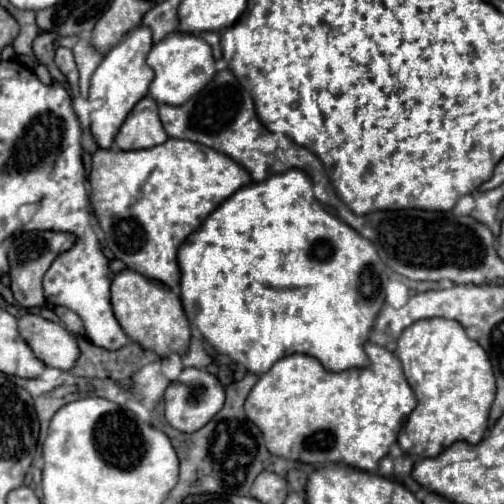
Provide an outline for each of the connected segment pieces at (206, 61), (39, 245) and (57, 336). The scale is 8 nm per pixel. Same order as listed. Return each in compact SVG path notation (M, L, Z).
M174 31L166 35L162 41L154 43L148 53L148 65L154 71L154 81L150 83L148 95L156 103L168 103L168 105L182 105L184 101L188 101L188 97L196 95L216 75L210 45L200 35L182 31Z
M20 231L18 235L14 235L8 251L8 265L10 265L10 289L18 305L44 307L42 277L56 259L56 255L68 251L74 245L74 241L76 237L72 237L72 233L56 233L56 231Z
M26 313L18 317L18 331L28 347L34 351L34 355L50 367L68 371L80 355L74 335L62 325L46 321L40 315Z

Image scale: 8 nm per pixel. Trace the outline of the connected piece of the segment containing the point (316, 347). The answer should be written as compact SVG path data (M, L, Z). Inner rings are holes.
M290 169L284 173L270 175L266 181L242 187L232 197L228 197L222 205L218 205L204 221L202 225L186 237L186 241L178 249L178 267L180 267L180 297L184 311L192 325L198 327L206 343L210 343L218 353L228 355L234 363L244 365L250 373L262 375L266 373L280 357L286 357L288 353L308 353L316 357L328 371L344 371L352 367L368 367L368 357L364 353L364 343L368 341L368 335L372 331L376 313L380 311L380 305L384 305L386 297L386 285L388 285L388 267L380 261L376 247L366 237L358 235L350 225L340 221L338 217L330 215L314 197L314 185L308 173L302 169Z

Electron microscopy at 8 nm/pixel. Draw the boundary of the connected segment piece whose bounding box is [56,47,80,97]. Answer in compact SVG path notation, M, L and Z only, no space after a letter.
M58 47L56 49L56 65L58 69L66 75L70 87L72 87L72 95L78 97L80 91L78 91L78 69L76 69L76 63L74 63L74 55L70 49L66 47Z

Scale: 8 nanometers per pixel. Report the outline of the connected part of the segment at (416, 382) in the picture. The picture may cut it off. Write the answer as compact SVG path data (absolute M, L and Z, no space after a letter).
M424 319L416 321L398 339L396 357L416 393L418 405L410 413L398 445L416 459L436 457L454 441L480 443L488 427L490 405L496 395L496 381L486 351L472 341L458 321Z

